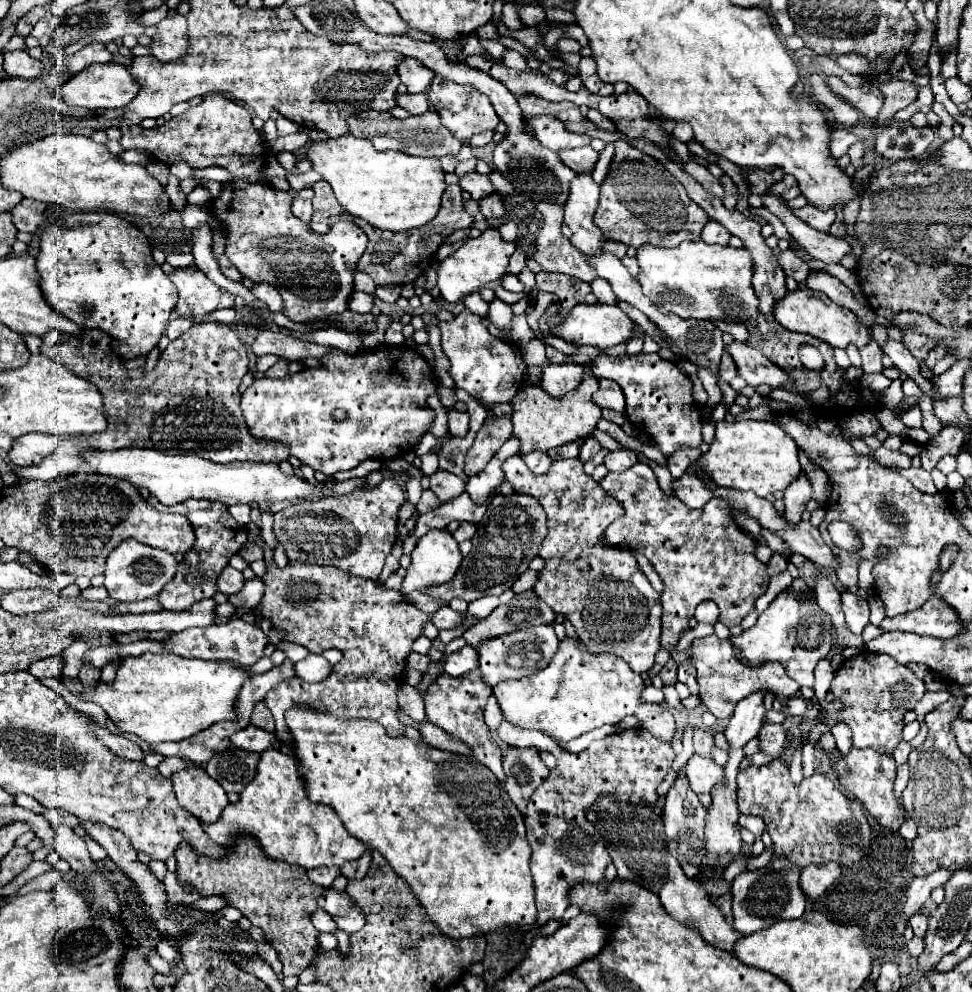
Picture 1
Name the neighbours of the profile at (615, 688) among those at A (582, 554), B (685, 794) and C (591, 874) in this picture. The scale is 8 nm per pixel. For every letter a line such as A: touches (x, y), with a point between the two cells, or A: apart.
A: touches (613, 654)
B: apart
C: touches (531, 729)

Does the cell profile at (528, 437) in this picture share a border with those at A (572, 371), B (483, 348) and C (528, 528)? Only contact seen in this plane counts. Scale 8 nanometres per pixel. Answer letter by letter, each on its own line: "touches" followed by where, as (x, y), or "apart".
A: touches (562, 396)
B: touches (516, 392)
C: apart

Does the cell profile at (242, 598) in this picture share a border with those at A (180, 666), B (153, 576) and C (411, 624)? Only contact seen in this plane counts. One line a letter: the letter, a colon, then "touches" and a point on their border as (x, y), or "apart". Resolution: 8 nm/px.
A: apart
B: apart
C: touches (262, 594)

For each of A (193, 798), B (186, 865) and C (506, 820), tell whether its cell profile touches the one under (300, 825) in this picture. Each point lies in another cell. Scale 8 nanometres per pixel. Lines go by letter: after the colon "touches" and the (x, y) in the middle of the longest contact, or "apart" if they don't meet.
A: touches (218, 818)
B: touches (265, 852)
C: touches (326, 804)

